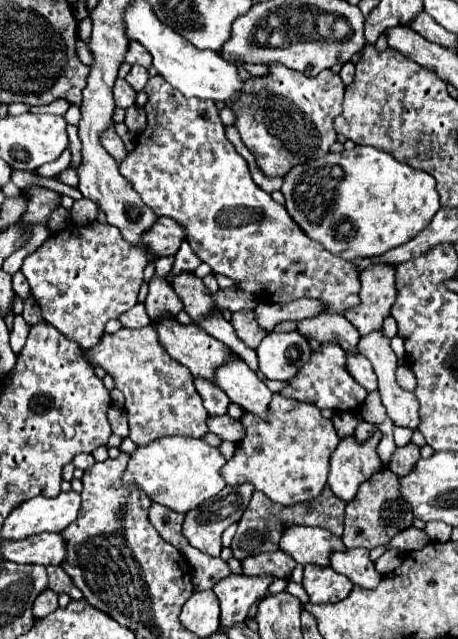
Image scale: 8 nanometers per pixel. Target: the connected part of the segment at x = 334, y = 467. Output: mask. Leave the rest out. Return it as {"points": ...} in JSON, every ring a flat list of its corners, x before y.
{"points":[[376,431,366,441,358,441,354,435,340,439,334,457,330,457,328,475,328,485,336,497,352,501,358,491,358,485,378,471,380,457,376,447,380,439,382,439,380,431]]}

